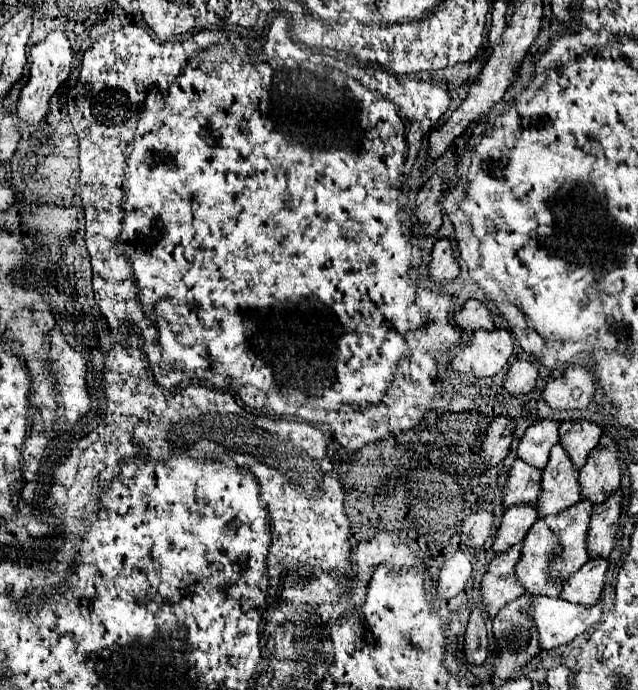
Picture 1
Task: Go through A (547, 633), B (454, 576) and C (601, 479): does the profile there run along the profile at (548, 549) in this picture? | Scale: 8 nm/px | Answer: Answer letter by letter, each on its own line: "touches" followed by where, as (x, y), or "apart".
A: touches (546, 595)
B: apart
C: apart

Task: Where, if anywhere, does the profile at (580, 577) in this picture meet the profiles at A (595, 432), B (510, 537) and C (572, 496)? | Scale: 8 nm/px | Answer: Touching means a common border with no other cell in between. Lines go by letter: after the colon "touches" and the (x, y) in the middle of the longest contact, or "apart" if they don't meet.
A: apart
B: apart
C: apart

